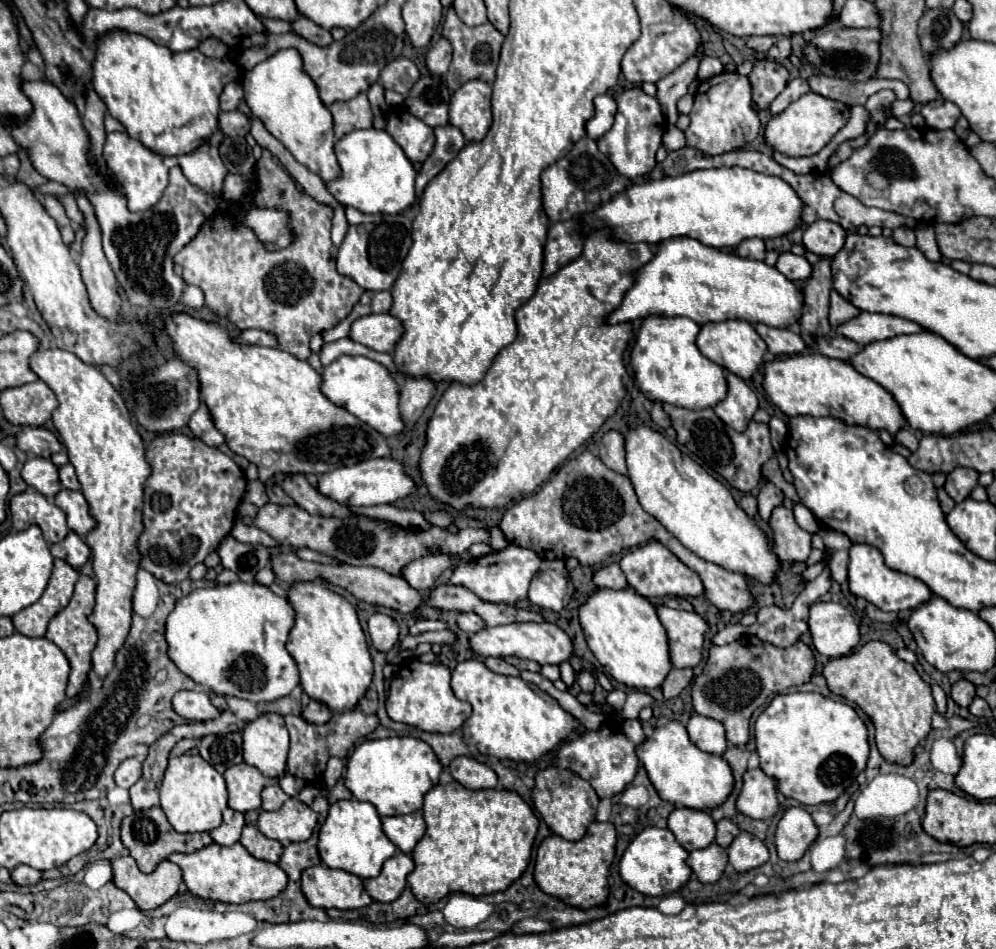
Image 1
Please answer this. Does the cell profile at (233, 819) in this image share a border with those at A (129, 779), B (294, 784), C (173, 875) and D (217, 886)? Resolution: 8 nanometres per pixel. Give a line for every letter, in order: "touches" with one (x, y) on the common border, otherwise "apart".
A: apart
B: apart
C: apart
D: touches (225, 845)

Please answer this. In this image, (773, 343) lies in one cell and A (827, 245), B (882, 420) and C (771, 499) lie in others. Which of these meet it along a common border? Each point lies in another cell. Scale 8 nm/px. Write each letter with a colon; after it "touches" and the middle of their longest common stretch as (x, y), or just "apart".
A: apart
B: touches (788, 354)
C: apart

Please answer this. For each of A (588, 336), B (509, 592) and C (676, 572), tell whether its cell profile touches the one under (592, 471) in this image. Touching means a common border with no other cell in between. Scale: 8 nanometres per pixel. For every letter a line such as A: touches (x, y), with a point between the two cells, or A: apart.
A: touches (537, 487)
B: touches (528, 548)
C: touches (675, 556)

